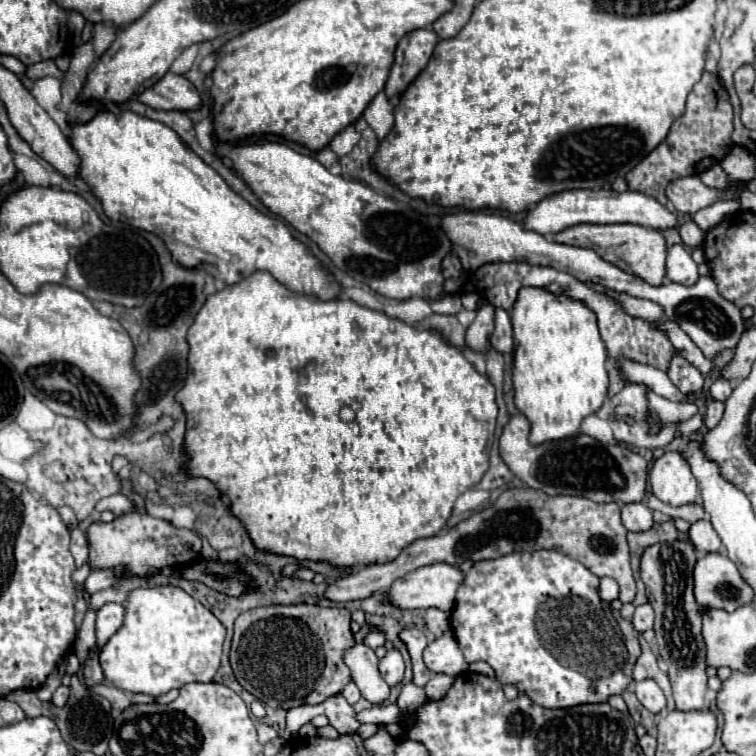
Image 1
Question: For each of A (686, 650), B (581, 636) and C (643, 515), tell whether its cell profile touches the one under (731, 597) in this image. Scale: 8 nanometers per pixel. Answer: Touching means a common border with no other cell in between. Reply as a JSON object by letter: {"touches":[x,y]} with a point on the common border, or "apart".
{"A":{"touches":[693,585]},"B":"apart","C":"apart"}

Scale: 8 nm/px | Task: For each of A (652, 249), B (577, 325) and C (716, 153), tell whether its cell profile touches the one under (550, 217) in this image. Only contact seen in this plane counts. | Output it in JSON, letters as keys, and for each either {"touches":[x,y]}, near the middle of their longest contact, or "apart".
{"A":{"touches":[606,223]},"B":"apart","C":{"touches":[649,196]}}

